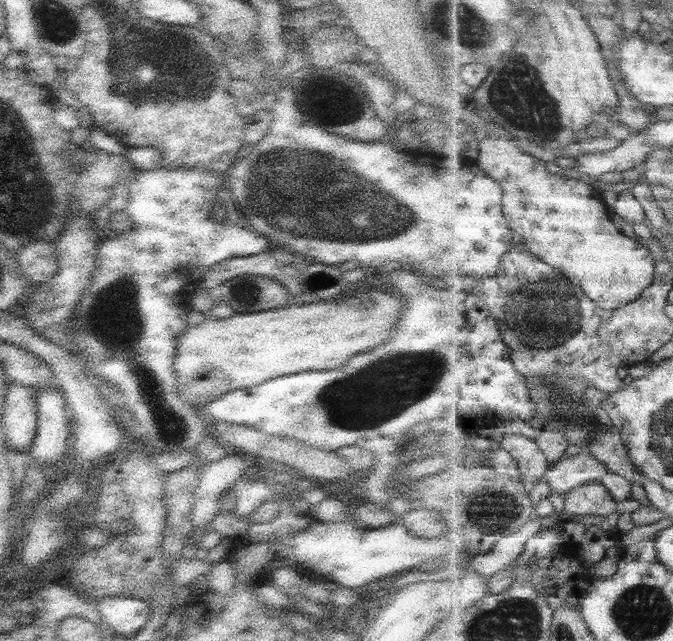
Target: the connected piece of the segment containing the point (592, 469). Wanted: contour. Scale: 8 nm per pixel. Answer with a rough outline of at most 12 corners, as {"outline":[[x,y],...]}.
{"outline":[[591,452],[566,456],[545,474],[553,493],[612,472]]}

